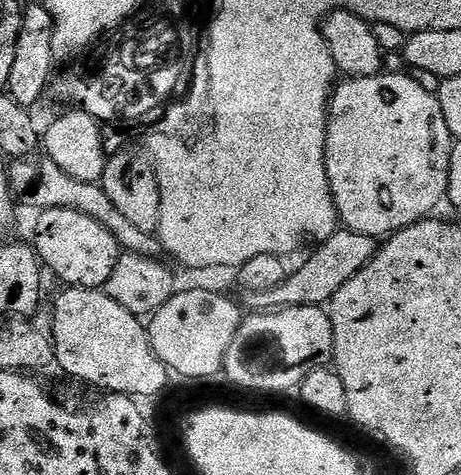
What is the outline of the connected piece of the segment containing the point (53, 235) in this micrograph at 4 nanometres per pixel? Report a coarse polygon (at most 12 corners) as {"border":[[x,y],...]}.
{"border":[[38,214],[33,248],[64,286],[103,289],[121,252],[89,215]]}

